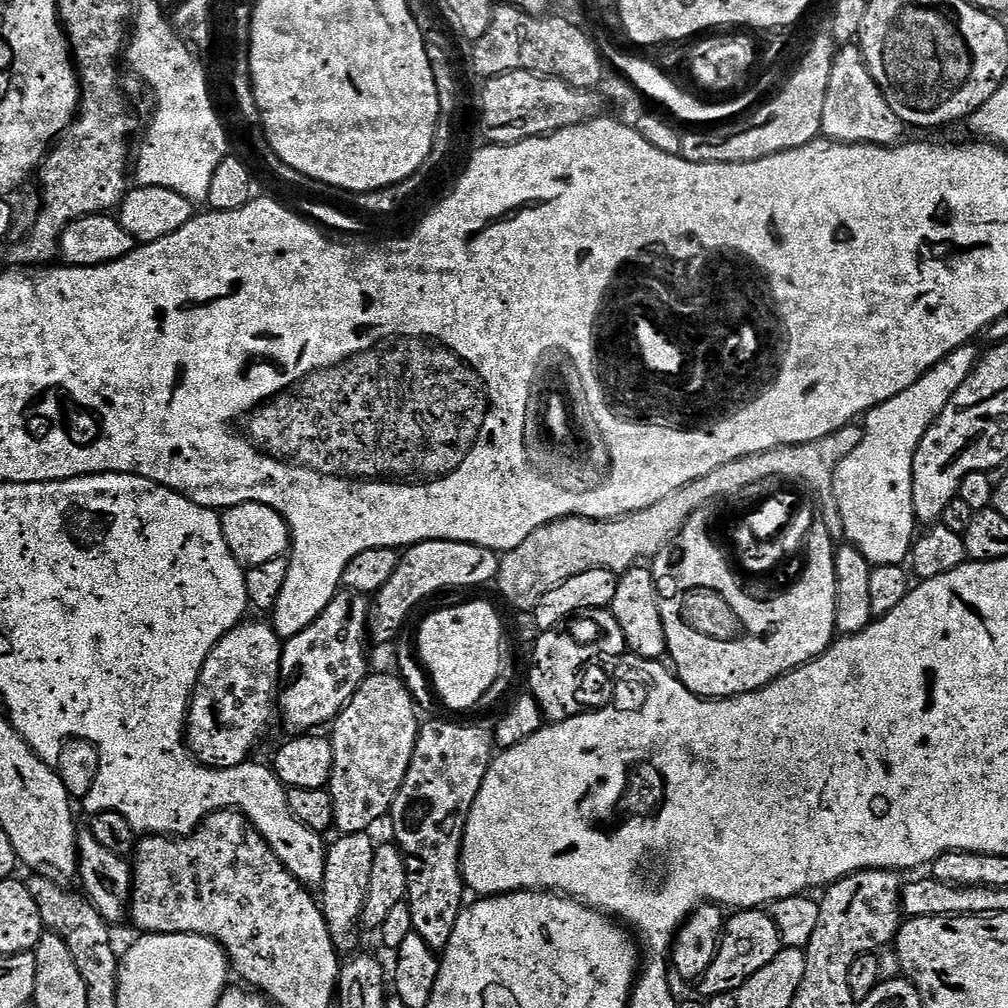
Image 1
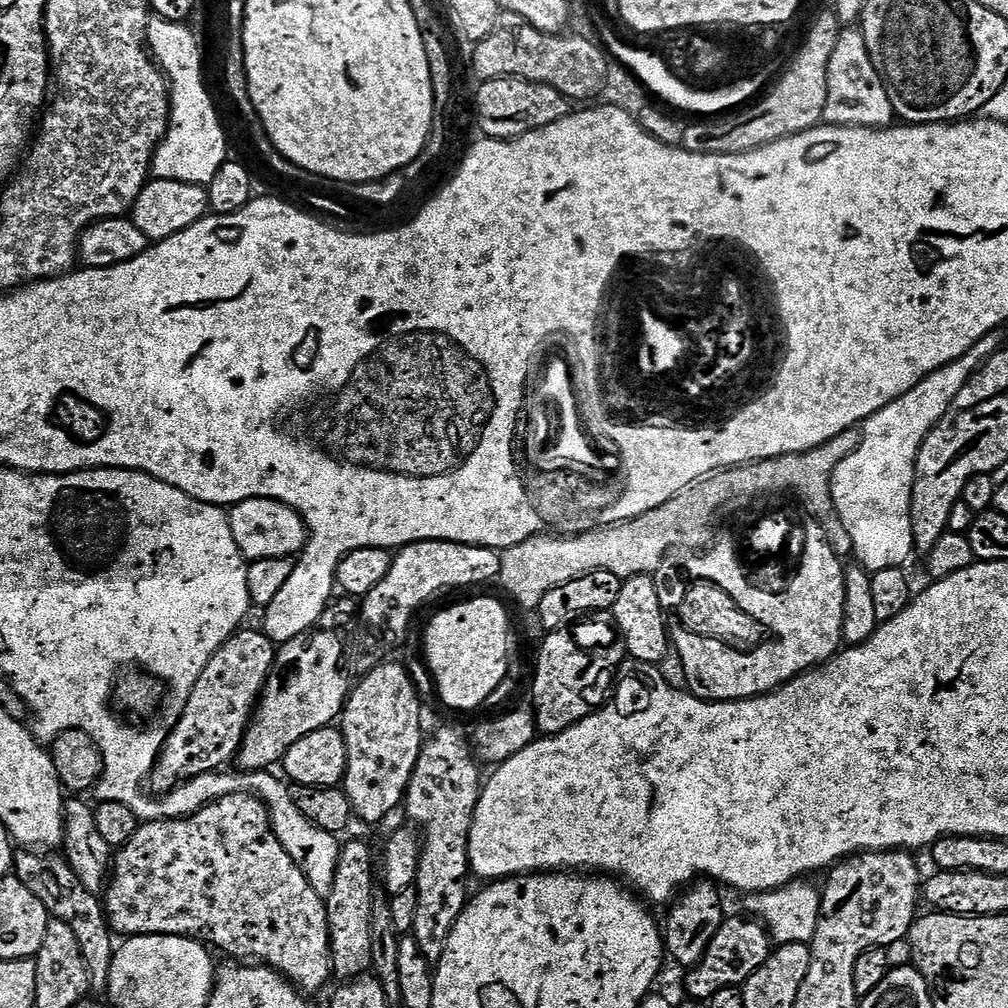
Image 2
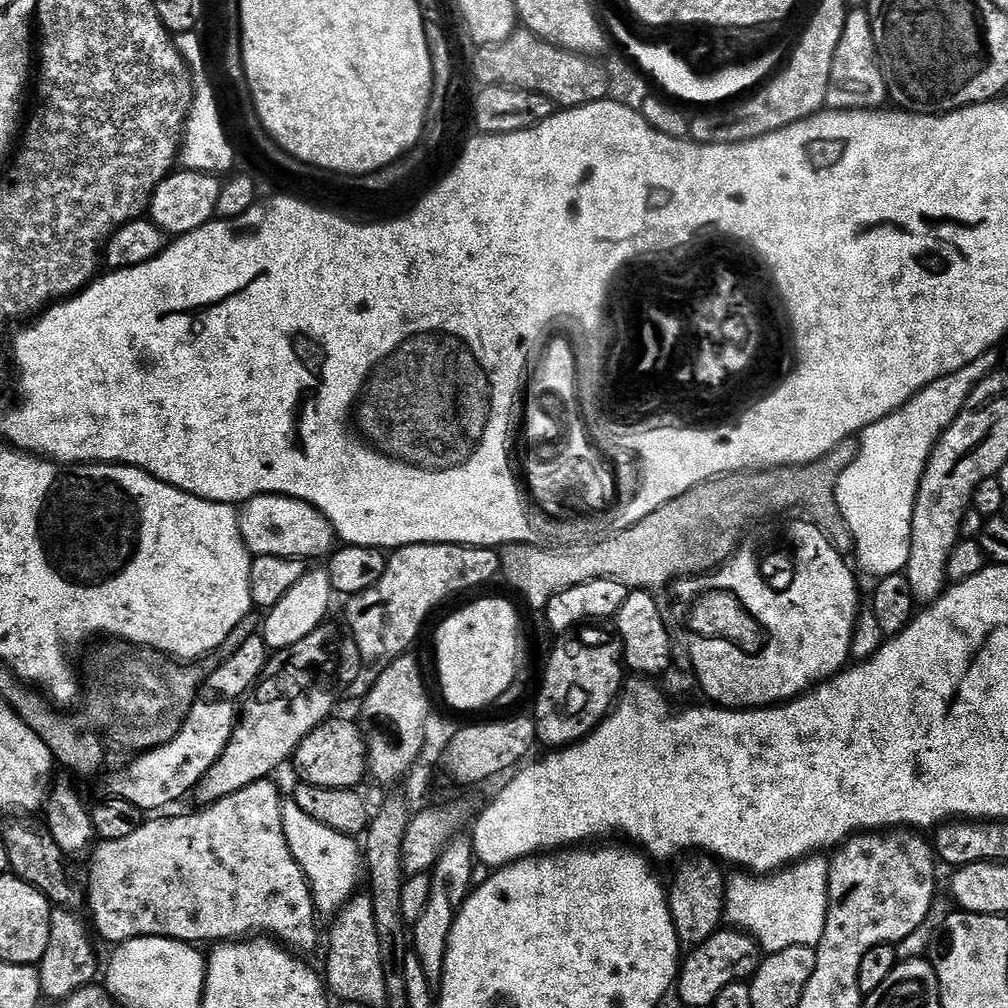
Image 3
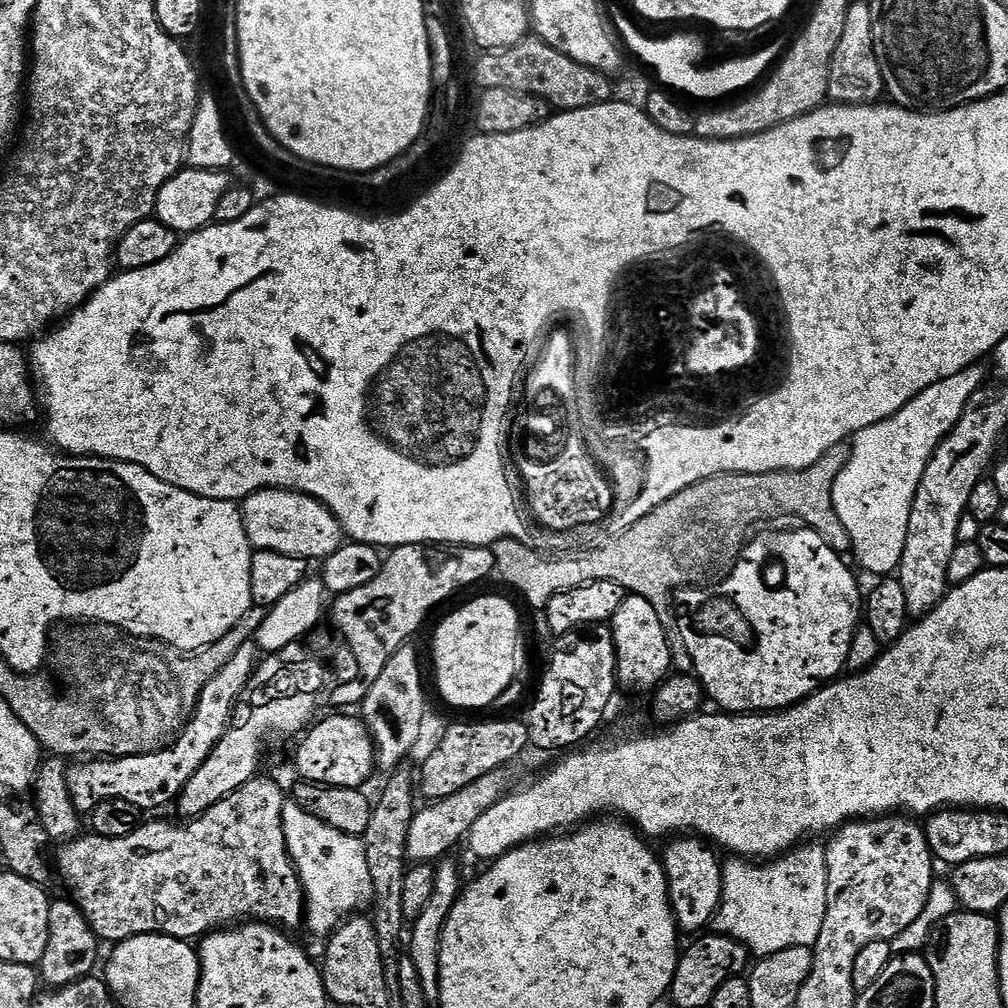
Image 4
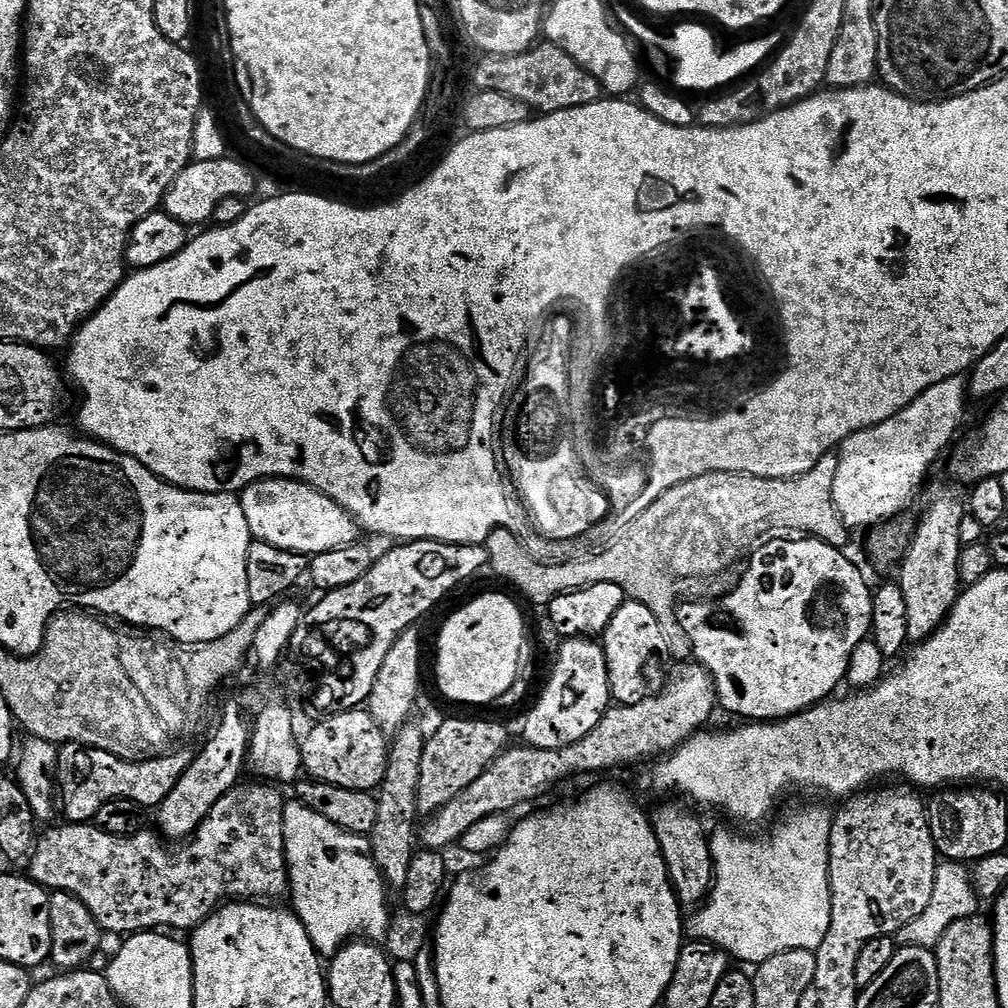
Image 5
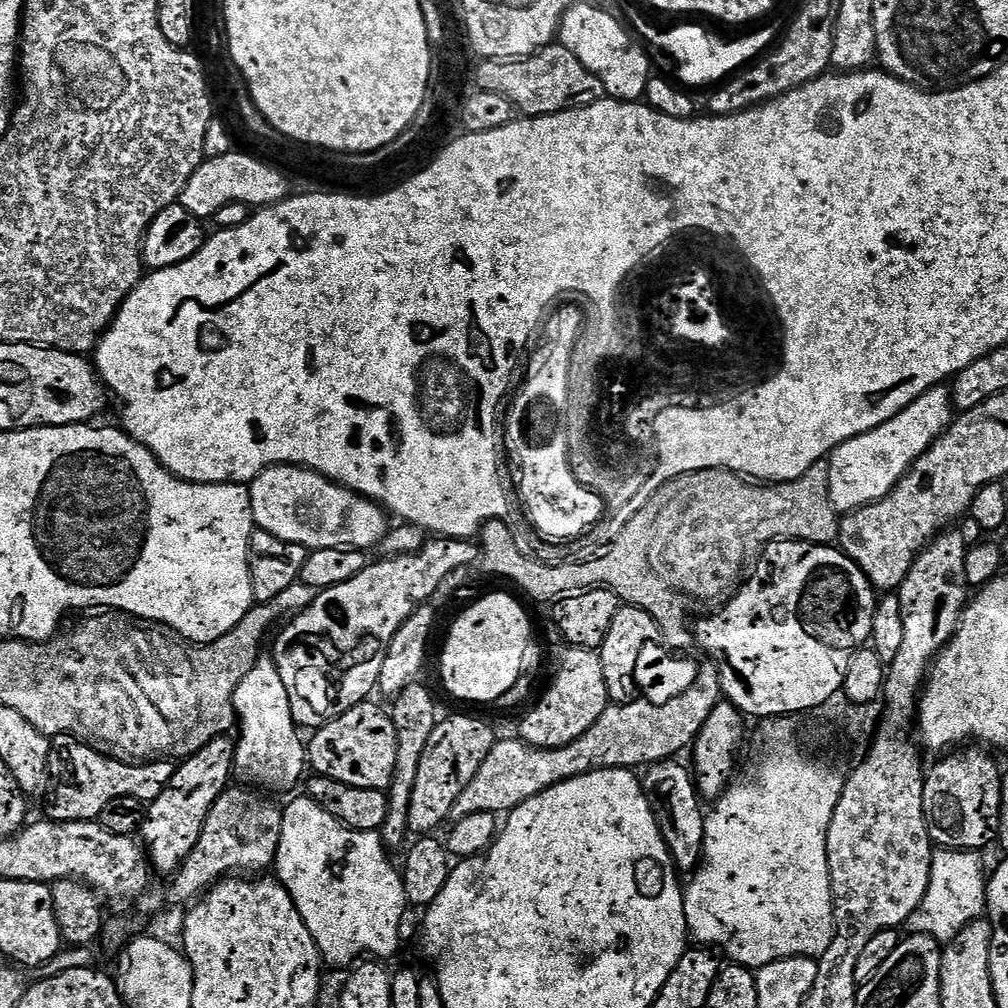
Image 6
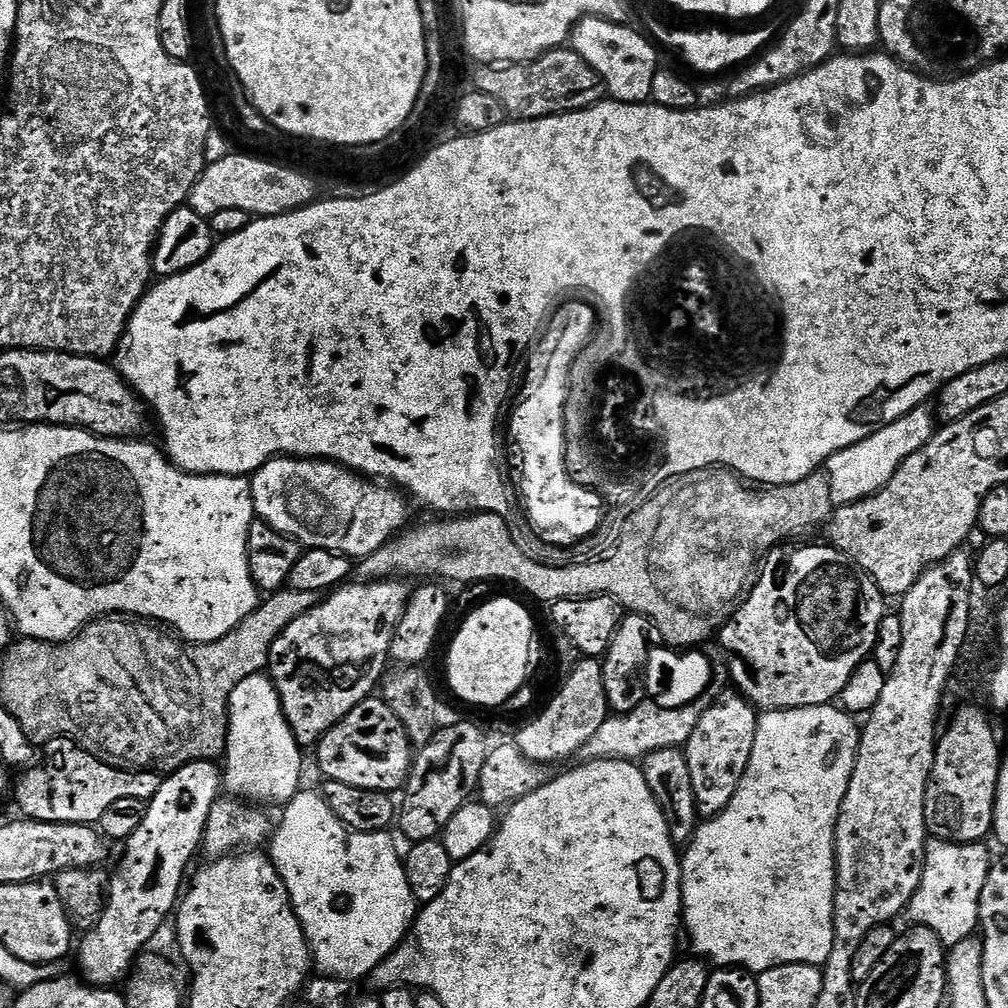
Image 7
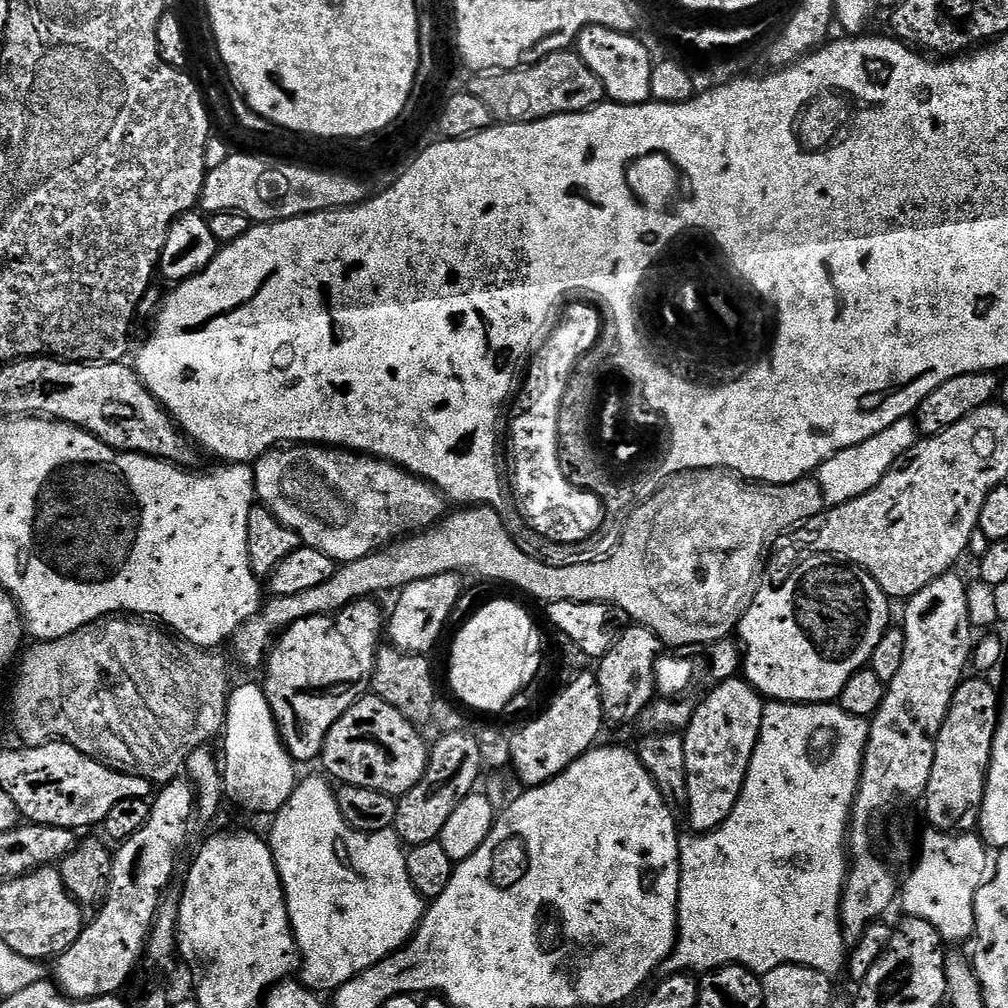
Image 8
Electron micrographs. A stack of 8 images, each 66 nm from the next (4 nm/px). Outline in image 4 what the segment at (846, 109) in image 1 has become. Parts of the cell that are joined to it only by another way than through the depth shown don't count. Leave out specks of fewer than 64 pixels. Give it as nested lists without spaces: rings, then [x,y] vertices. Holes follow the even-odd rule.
[[[854,2],[846,10],[846,26],[830,66],[828,95],[837,104],[871,104],[885,95],[882,70],[874,50],[874,18],[871,3]]]

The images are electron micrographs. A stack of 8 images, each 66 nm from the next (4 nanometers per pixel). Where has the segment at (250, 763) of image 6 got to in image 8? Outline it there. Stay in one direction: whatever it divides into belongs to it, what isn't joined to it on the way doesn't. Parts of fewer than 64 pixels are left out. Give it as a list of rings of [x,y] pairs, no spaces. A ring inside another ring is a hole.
[[[259,683],[240,684],[237,688],[235,685],[229,691],[223,740],[224,796],[248,812],[275,814],[282,806],[286,806],[298,783],[298,764],[288,752],[287,746],[280,741],[280,731],[270,710],[270,702]]]

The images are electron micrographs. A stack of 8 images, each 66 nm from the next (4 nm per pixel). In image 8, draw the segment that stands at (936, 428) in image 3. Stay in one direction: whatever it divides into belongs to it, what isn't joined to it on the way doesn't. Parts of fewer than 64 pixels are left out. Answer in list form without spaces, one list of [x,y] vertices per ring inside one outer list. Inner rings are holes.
[[[905,418],[894,422],[894,426],[886,426],[882,434],[874,434],[874,438],[858,446],[850,446],[846,450],[835,452],[818,469],[818,479],[825,505],[845,504],[866,494],[874,486],[878,486],[878,482],[882,482],[882,478],[888,471],[916,445],[917,439],[918,429],[915,419]]]

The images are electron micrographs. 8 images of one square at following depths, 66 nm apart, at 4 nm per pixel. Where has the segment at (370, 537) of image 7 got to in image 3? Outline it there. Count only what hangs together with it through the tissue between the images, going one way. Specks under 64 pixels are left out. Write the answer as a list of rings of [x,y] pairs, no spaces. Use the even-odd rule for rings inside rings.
[[[261,494],[253,500],[243,501],[238,515],[240,537],[244,539],[244,544],[253,557],[295,556],[309,558],[308,556],[320,555],[323,557],[333,547],[334,533],[332,527],[328,525],[328,520],[314,506],[301,500],[295,500],[289,496]]]

